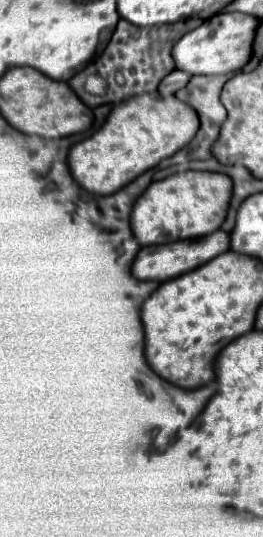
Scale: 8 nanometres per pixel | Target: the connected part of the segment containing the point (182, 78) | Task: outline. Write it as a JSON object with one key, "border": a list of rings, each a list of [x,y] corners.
{"border":[[[172,71],[170,75],[166,75],[166,77],[160,81],[158,91],[160,91],[160,95],[172,95],[172,93],[176,93],[178,89],[182,89],[182,87],[188,83],[188,79],[190,79],[188,73],[184,73],[184,71]]]}

